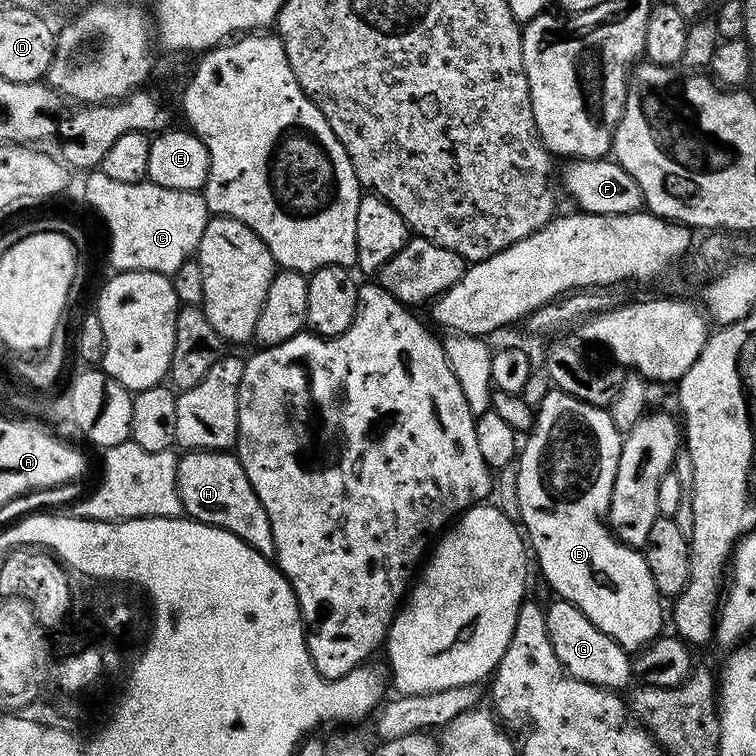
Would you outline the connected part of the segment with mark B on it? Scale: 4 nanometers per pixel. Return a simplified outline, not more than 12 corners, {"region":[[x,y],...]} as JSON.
{"region":[[551,390],[519,449],[519,523],[559,599],[629,654],[665,631],[608,527],[622,435]]}

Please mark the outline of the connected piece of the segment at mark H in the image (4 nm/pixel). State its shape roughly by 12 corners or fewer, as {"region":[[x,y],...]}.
{"region":[[228,450],[176,461],[181,509],[275,557],[270,518]]}

